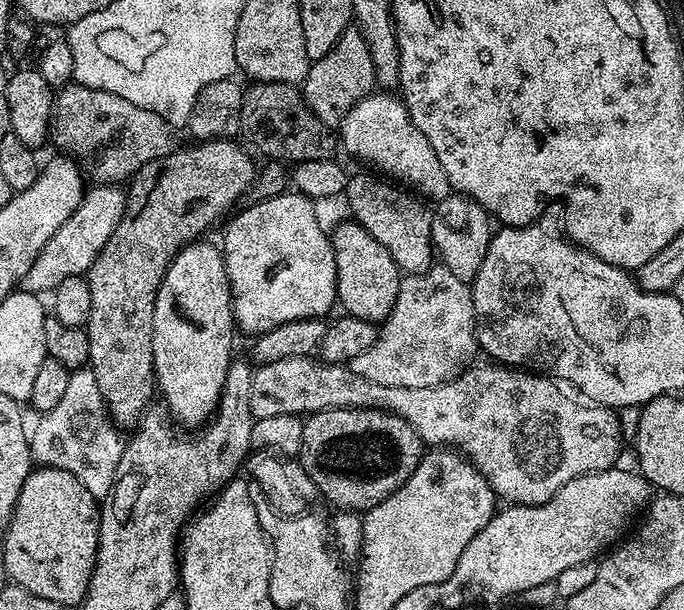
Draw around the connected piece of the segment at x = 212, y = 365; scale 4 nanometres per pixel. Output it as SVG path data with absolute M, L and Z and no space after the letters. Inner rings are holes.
M189 242L184 245L183 248L177 252L176 257L172 259L170 262L170 266L166 270L166 274L162 278L162 282L160 283L159 290L156 291L156 301L154 302L154 322L152 323L152 374L154 377L154 384L155 387L158 389L158 396L160 396L164 401L162 401L163 407L166 409L169 416L172 417L173 421L177 425L183 426L185 429L188 430L196 430L199 429L201 426L208 423L210 417L215 413L217 404L220 403L220 395L224 392L224 383L228 380L228 367L231 366L234 353L232 353L232 332L234 333L234 321L232 319L232 291L228 288L228 275L226 274L226 266L224 265L224 254L223 251L219 247L216 248L212 244L200 244L201 242Z

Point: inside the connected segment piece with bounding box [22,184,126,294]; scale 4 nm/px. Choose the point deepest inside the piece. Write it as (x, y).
(72, 249)

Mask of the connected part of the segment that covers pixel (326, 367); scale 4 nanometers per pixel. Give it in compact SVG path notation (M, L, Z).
M291 356L261 364L253 371L248 401L257 420L278 414L304 418L313 412L335 408L377 408L379 412L393 412L418 433L425 445L455 450L472 461L497 497L504 499L505 496L508 499L505 501L512 504L545 504L566 482L613 467L620 456L620 420L616 417L619 415L610 408L575 404L555 386L547 375L488 362L485 368L473 366L456 379L438 386L407 388L370 382L370 378L354 374L352 367L343 364L317 362L312 356Z

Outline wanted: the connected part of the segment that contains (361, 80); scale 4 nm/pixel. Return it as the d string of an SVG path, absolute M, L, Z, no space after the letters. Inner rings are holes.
M350 26L342 34L342 38L338 38L330 54L309 63L302 93L308 109L319 118L321 123L325 126L336 126L358 101L371 96L376 87L370 46L366 46L366 38L359 27Z

